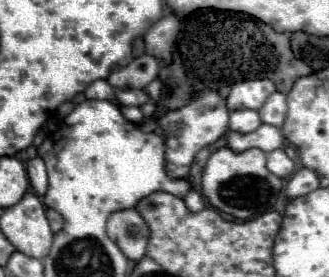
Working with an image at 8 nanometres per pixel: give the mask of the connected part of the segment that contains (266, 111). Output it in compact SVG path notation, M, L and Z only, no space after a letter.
M273 92L267 102L263 104L263 108L259 110L259 116L265 124L273 124L273 126L283 126L285 120L285 112L287 112L287 100L285 94L281 92Z

